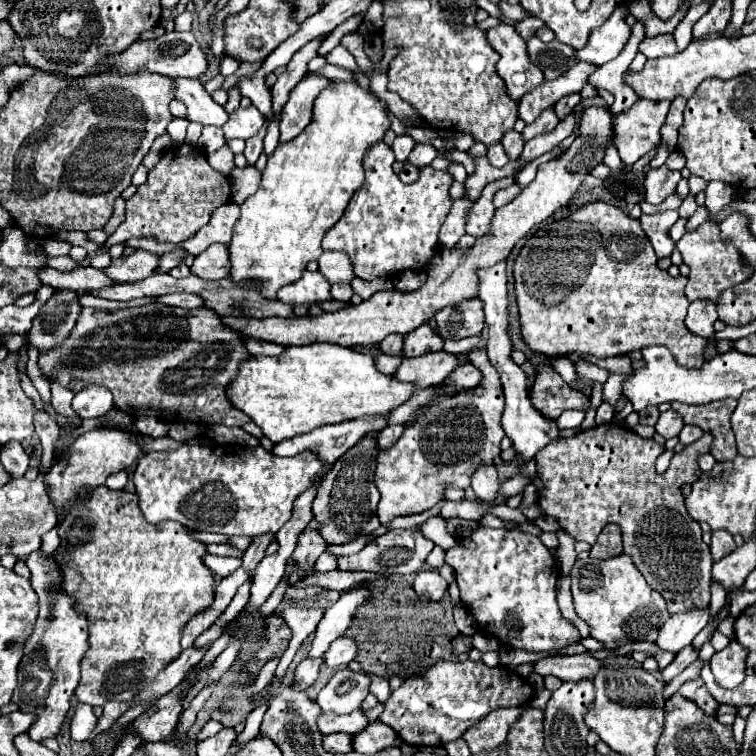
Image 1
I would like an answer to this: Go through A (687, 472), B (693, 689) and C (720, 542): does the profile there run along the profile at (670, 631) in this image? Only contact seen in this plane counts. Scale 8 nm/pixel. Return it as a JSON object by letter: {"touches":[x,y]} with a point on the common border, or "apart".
{"A":{"touches":[690,608]},"B":"apart","C":"apart"}

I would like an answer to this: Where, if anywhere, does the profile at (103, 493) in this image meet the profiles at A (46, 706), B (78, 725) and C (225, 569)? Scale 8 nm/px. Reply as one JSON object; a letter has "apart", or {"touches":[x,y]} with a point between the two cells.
{"A":{"touches":[80,611]},"B":{"touches":[87,703]},"C":{"touches":[208,566]}}

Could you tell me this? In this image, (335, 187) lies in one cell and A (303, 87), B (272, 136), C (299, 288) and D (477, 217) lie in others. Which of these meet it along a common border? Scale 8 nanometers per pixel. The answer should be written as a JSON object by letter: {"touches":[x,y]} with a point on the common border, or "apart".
{"A":{"touches":[312,116]},"B":{"touches":[274,150]},"C":{"touches":[289,283]},"D":"apart"}

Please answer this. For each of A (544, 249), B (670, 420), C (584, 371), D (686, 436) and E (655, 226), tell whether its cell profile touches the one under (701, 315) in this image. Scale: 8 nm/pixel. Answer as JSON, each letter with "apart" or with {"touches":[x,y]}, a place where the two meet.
{"A":{"touches":[688,327]},"B":"apart","C":"apart","D":"apart","E":"apart"}

